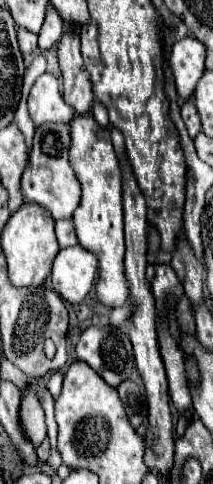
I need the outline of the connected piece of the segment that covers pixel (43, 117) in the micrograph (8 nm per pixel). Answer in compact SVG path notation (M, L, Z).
M44 73L34 81L28 95L28 113L34 127L44 123L70 123L74 117L74 109L62 99L58 81L50 73Z

